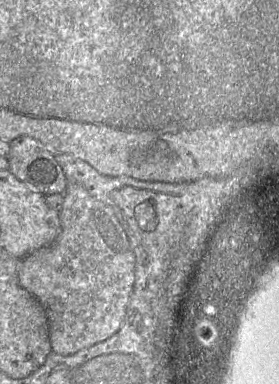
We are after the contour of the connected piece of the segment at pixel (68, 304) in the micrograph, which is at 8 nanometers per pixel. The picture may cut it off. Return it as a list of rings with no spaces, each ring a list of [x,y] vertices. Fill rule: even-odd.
[[[68,184],[59,218],[61,232],[51,244],[22,258],[17,281],[45,309],[52,351],[68,356],[108,339],[120,329],[134,286],[136,259],[113,208],[90,195],[82,185]]]

